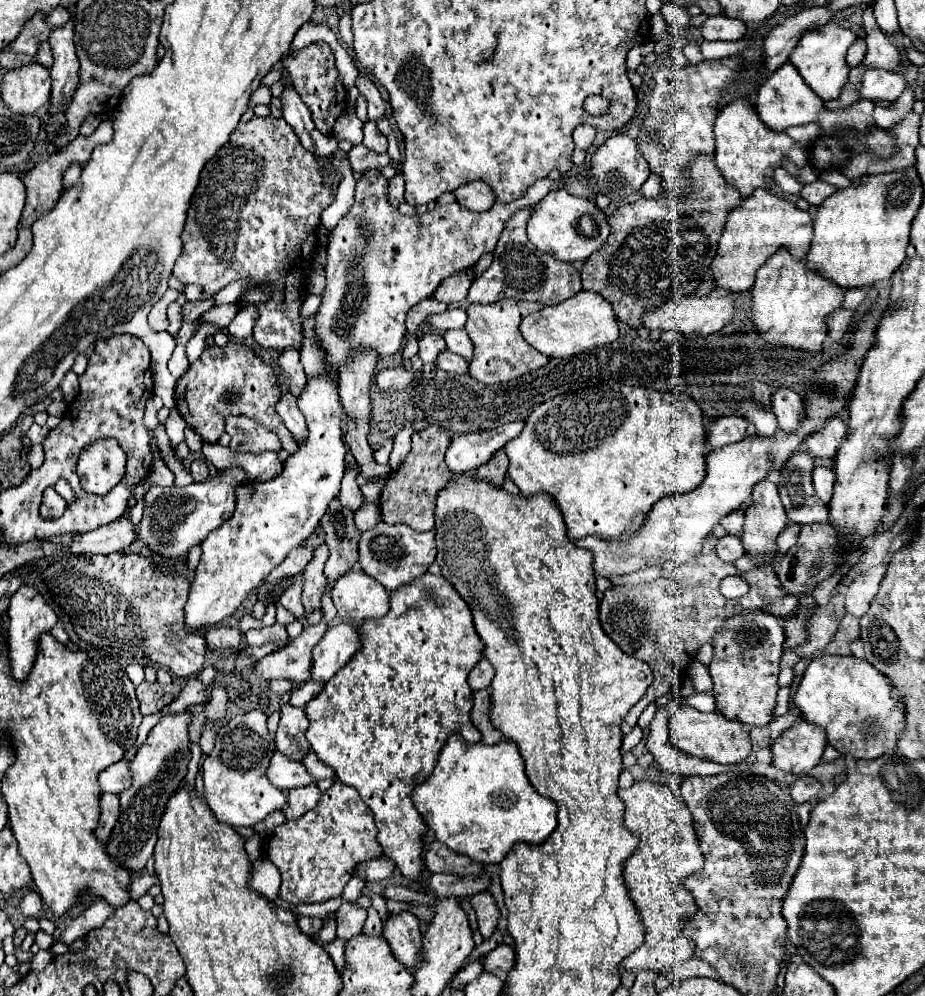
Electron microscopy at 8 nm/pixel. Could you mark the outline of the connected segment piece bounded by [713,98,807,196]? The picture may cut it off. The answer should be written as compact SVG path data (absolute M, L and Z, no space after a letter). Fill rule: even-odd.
M737 98L721 108L715 120L715 162L721 170L727 184L737 188L741 196L749 196L755 188L773 188L773 168L781 164L781 156L789 156L795 164L803 166L807 162L807 154L801 144L793 142L785 132L775 132L767 128L755 106L745 100Z

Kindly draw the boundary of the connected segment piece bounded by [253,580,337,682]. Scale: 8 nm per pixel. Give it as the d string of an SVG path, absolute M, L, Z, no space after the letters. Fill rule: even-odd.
M327 582L325 594L321 598L321 606L325 608L325 618L317 626L305 624L305 630L291 640L285 648L263 656L253 664L253 672L263 678L265 682L273 678L285 678L291 682L307 682L309 680L309 666L311 666L311 648L315 642L321 640L321 636L327 630L327 624L337 616L337 610L331 600L331 588L333 582Z

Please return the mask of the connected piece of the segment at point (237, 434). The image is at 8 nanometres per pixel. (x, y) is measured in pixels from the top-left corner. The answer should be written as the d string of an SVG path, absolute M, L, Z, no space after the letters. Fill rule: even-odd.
M227 416L225 430L231 434L229 448L233 452L261 454L261 452L273 450L273 448L275 448L275 452L281 450L281 442L279 442L277 434L265 430L261 424L257 424L251 418L245 418L245 416Z

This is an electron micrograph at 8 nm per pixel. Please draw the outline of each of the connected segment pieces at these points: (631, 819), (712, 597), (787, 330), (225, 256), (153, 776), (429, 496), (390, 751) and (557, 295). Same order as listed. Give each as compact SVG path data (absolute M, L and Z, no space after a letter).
M641 780L631 788L621 788L617 794L625 804L625 828L639 836L639 846L625 862L623 876L629 896L645 924L645 944L629 954L621 966L629 970L657 970L667 974L667 970L693 956L695 944L685 936L685 928L695 914L695 898L683 888L683 880L691 872L703 868L705 858L699 850L691 812L681 798L675 798L669 786Z
M707 540L701 554L695 556L693 560L689 562L659 562L657 564L662 571L661 578L657 578L655 582L651 584L645 584L645 586L613 586L609 590L603 592L603 600L601 600L601 606L599 606L599 618L601 618L601 626L603 630L611 636L611 640L621 648L621 650L627 650L631 656L647 662L653 670L653 684L647 688L645 696L629 710L629 714L625 716L623 724L621 724L621 732L627 734L639 720L641 712L661 694L667 694L671 692L673 684L681 680L681 676L685 674L685 670L689 668L697 648L705 642L711 642L713 640L713 634L715 630L719 628L719 624L723 624L723 620L727 616L733 616L733 614L739 614L741 610L747 610L747 608L767 608L771 614L775 616L791 616L791 612L795 612L795 596L787 594L775 574L775 568L773 564L759 564L757 568L749 570L749 572L743 572L741 576L749 582L751 590L747 596L739 598L739 600L729 600L725 596L719 594L719 582L723 576L727 574L737 574L737 568L729 562L721 562L717 556L715 556L715 548L713 548L713 542Z
M779 248L779 252L775 252L759 268L755 286L751 290L751 294L753 294L753 322L755 322L755 328L757 328L757 332L761 332L765 336L765 342L771 344L771 346L781 346L783 344L783 346L791 346L791 348L799 348L799 350L817 352L817 350L821 350L823 340L827 338L825 316L843 304L845 292L847 290L843 290L833 280L821 276L815 270L809 270L805 260L795 260L789 254L787 248Z
M253 116L247 124L239 124L229 142L225 146L221 146L217 150L217 154L205 164L205 168L201 170L201 180L199 180L199 186L191 198L191 208L187 212L187 222L185 222L185 228L181 232L181 242L183 242L183 252L181 256L177 258L175 266L173 266L173 274L183 282L183 284L199 284L203 288L203 296L205 296L205 290L219 290L231 282L240 281L247 282L251 280L253 286L269 286L271 288L271 294L269 294L269 300L265 302L257 302L253 304L257 308L257 320L255 320L255 328L253 328L253 338L255 342L261 346L261 348L275 348L275 350L287 350L287 348L295 348L299 350L301 346L301 322L299 322L299 308L301 308L301 296L307 288L307 268L313 266L313 252L317 248L317 228L321 224L321 212L331 206L335 202L335 194L337 194L337 184L329 186L325 184L325 178L321 174L321 170L327 170L327 172L339 172L339 168L335 166L335 160L337 158L347 158L347 154L343 150L335 150L331 156L327 156L323 162L309 150L303 148L299 136L295 134L295 130L283 120L283 118L273 118L273 116L267 116L267 118L257 118Z
M181 712L177 716L165 716L147 736L145 744L139 748L137 756L129 764L131 770L131 786L119 794L121 814L117 818L117 826L111 832L109 842L105 844L105 852L117 862L121 868L131 874L143 874L145 864L153 856L153 848L157 842L157 826L163 814L163 808L179 782L185 778L185 758L187 764L191 760L189 752L189 736L187 736L189 714Z
M431 424L425 430L413 432L411 436L411 452L407 454L405 462L399 466L399 470L389 474L389 480L381 492L379 498L379 508L381 508L381 518L387 524L397 524L405 522L411 528L423 532L423 530L433 530L435 520L433 520L433 510L435 510L435 496L437 492L451 480L453 472L449 472L443 452L447 450L447 444L451 438L447 432L439 430L435 424Z
M425 572L423 576L415 578L413 582L409 584L403 584L399 586L397 590L393 590L389 594L391 598L391 608L387 612L387 616L379 618L379 620L365 620L361 626L359 626L359 640L361 640L361 648L355 652L355 656L345 664L345 668L341 668L325 686L323 690L307 704L305 708L305 714L309 718L309 730L307 730L307 740L313 748L313 752L317 754L317 758L321 762L325 762L327 766L331 766L337 774L337 778L347 784L347 786L353 786L357 788L357 792L361 794L361 800L371 808L373 816L375 816L375 824L379 828L379 834L377 834L377 842L381 844L381 848L385 850L385 856L389 856L397 868L401 870L403 876L411 878L411 880L417 880L421 876L421 846L423 846L423 834L427 832L425 824L423 824L423 818L421 814L417 812L417 808L413 806L411 802L411 792L413 792L413 784L419 784L423 778L431 776L435 764L437 764L437 758L445 746L445 740L459 732L467 742L479 742L481 740L481 734L479 730L471 724L471 718L469 718L469 712L471 712L471 704L473 704L473 692L467 684L467 674L471 672L471 668L481 660L481 650L483 650L483 642L479 640L475 628L473 628L473 616L471 616L471 608L469 604L459 596L459 592L453 588L453 584L449 584L441 574L435 576L431 572Z
M531 208L519 210L509 220L509 224L505 224L505 230L501 232L497 248L493 250L493 262L481 276L477 276L471 282L471 288L467 292L467 302L491 304L503 298L513 298L513 300L531 300L531 302L541 302L545 306L551 306L583 290L579 270L573 264L555 260L553 256L539 252L539 248L535 248L527 240L525 224L527 224L529 214L531 214Z

